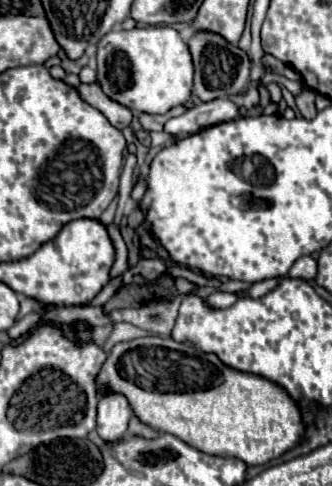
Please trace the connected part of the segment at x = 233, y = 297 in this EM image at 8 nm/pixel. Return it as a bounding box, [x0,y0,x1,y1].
[205,290,241,308]

